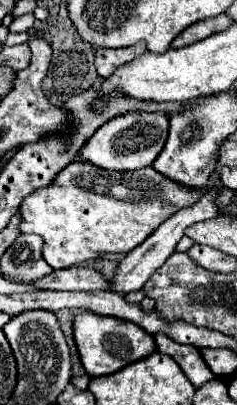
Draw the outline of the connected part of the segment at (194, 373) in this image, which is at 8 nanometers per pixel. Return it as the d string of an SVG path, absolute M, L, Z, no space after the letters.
M155 335L155 343L157 343L159 353L165 353L177 361L177 365L183 369L183 373L195 387L201 387L207 381L215 379L213 371L209 371L209 367L205 367L205 361L201 359L201 353L197 347L179 345L177 341L169 339L167 335Z

